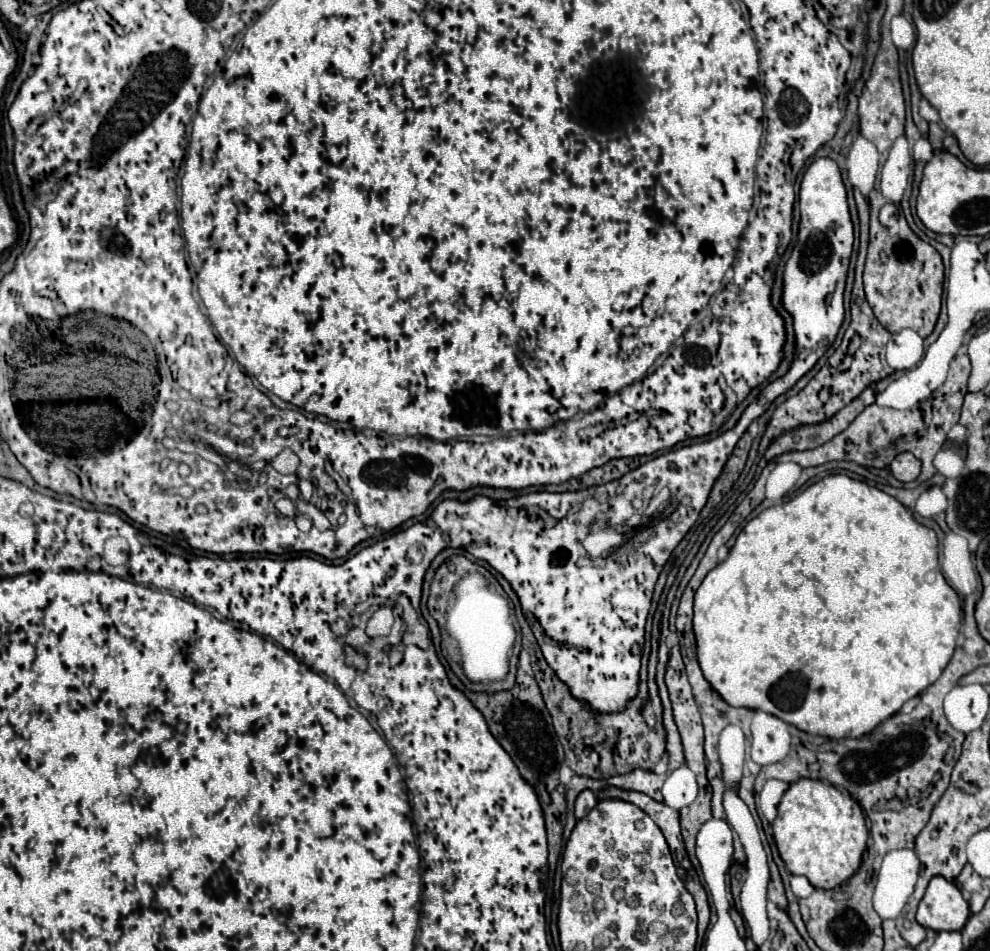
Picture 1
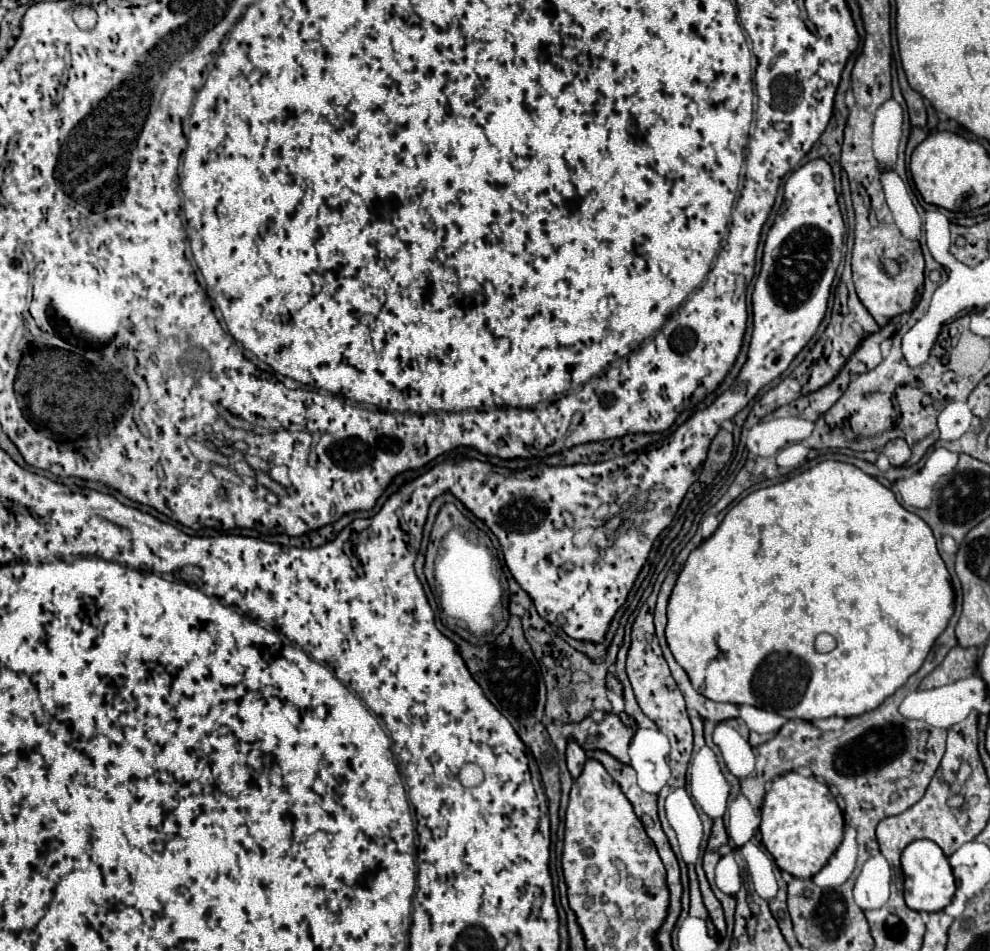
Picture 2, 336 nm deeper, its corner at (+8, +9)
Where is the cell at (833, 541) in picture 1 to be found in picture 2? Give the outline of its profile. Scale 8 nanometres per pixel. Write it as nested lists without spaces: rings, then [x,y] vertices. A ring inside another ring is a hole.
[[[822,461],[796,477],[748,493],[740,503],[736,503],[726,513],[716,533],[704,539],[688,555],[668,601],[666,641],[676,663],[690,677],[692,687],[700,695],[712,701],[724,701],[734,705],[746,703],[770,713],[774,713],[776,709],[776,713],[786,719],[802,719],[802,721],[814,721],[826,717],[850,719],[882,705],[886,697],[896,693],[896,689],[900,689],[908,681],[908,677],[922,667],[934,641],[946,629],[952,613],[954,613],[954,591],[950,585],[950,573],[946,571],[946,565],[938,555],[932,529],[916,513],[904,509],[896,501],[896,495],[888,487],[884,487],[876,477],[866,475],[864,471],[860,471],[850,463]],[[818,633],[834,635],[838,647],[830,653],[816,653],[814,637]]]

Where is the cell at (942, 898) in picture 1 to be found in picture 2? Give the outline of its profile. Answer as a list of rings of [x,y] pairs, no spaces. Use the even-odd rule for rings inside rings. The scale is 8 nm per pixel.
[[[916,839],[912,841],[900,857],[902,873],[904,873],[904,899],[906,905],[914,911],[942,911],[954,897],[956,881],[952,875],[952,867],[948,863],[948,857],[942,853],[942,849],[928,839]]]

